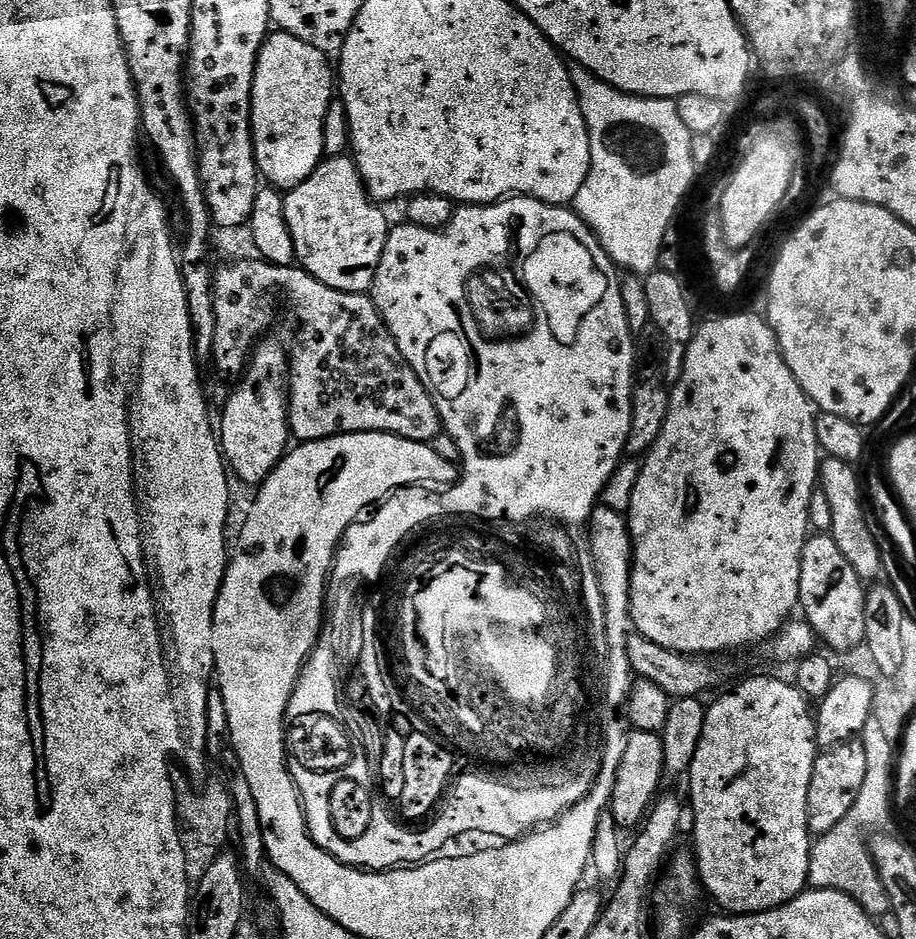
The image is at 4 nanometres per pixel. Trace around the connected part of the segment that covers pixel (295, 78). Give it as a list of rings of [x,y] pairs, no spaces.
[[[279,30],[273,31],[268,39],[259,45],[255,56],[250,121],[251,135],[260,132],[260,144],[254,140],[252,142],[253,155],[260,152],[260,159],[256,161],[256,171],[260,176],[268,172],[267,183],[273,189],[297,188],[303,180],[310,178],[310,174],[320,165],[325,155],[324,119],[334,103],[334,72],[333,69],[332,72],[328,69],[329,57],[325,53],[294,38],[288,32]]]

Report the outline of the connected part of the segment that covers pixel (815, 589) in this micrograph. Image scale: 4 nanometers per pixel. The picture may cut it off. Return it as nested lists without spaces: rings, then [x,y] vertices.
[[[812,534],[807,537],[801,552],[801,577],[798,578],[800,591],[799,611],[817,641],[833,648],[836,652],[848,652],[865,643],[863,606],[865,587],[860,575],[842,558],[842,550],[830,534]]]

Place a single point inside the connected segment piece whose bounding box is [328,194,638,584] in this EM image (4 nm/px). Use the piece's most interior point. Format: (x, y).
(513, 309)

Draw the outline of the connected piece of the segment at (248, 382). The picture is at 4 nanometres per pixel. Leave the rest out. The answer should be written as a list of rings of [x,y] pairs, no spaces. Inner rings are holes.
[[[263,340],[255,345],[250,363],[239,381],[241,384],[233,390],[232,397],[224,404],[224,413],[220,416],[220,432],[218,431],[218,447],[231,475],[235,479],[237,476],[242,483],[253,486],[263,484],[264,479],[284,459],[290,448],[286,407],[290,356],[278,341]]]

